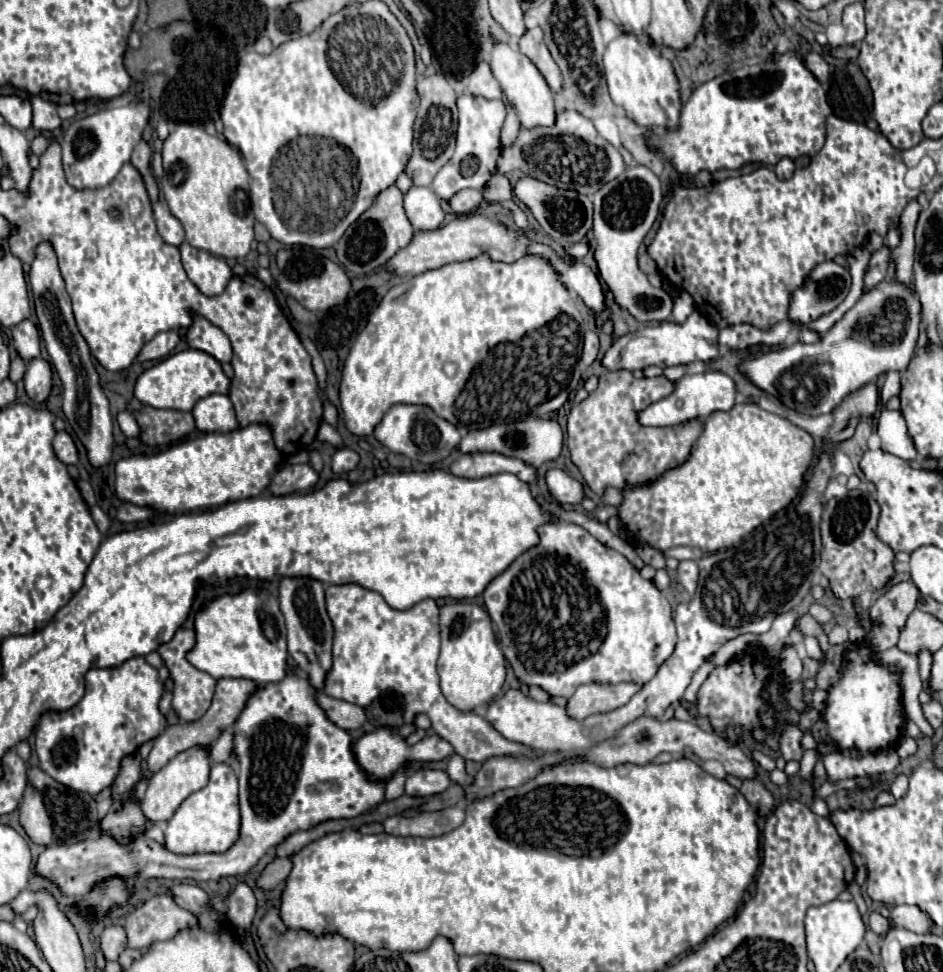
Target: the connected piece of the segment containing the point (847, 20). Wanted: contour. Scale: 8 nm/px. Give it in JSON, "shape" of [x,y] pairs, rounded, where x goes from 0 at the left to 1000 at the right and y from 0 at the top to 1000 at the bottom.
{"shape":[[[906,2],[895,8],[893,25],[897,27],[897,43],[899,45],[912,45],[918,37],[918,25],[916,25],[916,6],[914,2]]]}

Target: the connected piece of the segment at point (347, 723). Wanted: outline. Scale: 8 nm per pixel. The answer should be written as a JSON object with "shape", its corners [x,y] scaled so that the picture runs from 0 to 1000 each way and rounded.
{"shape":[[[337,712],[337,722],[339,722],[339,726],[344,728],[346,737],[348,737],[354,745],[358,745],[361,749],[365,749],[365,751],[380,751],[380,749],[384,749],[386,743],[388,743],[386,730],[384,730],[382,726],[378,726],[378,724],[350,718],[350,716],[346,716],[344,712]]]}

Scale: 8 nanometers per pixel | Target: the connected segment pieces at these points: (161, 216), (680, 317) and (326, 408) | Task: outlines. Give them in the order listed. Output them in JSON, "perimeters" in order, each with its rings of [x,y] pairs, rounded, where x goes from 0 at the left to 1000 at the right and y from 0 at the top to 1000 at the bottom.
{"perimeters":[[[[163,208],[163,224],[168,230],[168,239],[170,243],[185,253],[191,253],[195,249],[195,235],[191,230],[191,226],[178,216],[178,212],[174,208]]],[[[721,300],[719,307],[717,307],[717,311],[715,311],[713,325],[710,325],[713,331],[725,331],[725,329],[732,325],[732,321],[734,321],[732,315],[736,315],[732,302],[730,302],[730,300]]],[[[348,410],[344,414],[341,432],[354,438],[354,440],[358,436],[358,422]]]]}

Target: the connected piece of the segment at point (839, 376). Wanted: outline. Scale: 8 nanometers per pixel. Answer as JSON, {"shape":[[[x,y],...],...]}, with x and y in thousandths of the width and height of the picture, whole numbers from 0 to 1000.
{"shape":[[[937,288],[931,290],[925,298],[918,298],[908,311],[908,315],[903,315],[903,319],[899,319],[895,327],[891,327],[891,331],[887,331],[887,335],[882,335],[882,340],[878,340],[878,344],[874,344],[867,352],[863,354],[846,352],[829,360],[806,362],[802,366],[795,366],[791,372],[787,372],[785,381],[804,399],[829,412],[831,418],[859,428],[870,428],[882,424],[899,405],[912,401],[920,393],[929,391],[931,387],[946,381],[957,383],[965,374],[967,364],[971,360],[973,342],[976,342],[976,309],[971,307],[971,300],[965,294],[954,292],[952,288],[946,290]]]}

